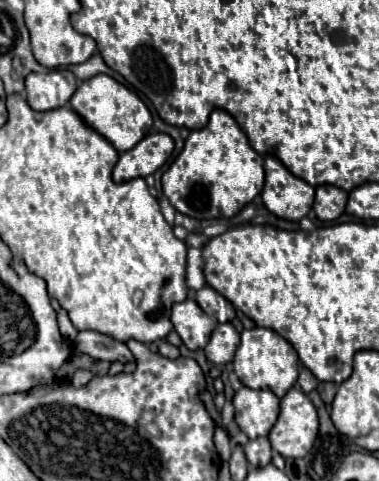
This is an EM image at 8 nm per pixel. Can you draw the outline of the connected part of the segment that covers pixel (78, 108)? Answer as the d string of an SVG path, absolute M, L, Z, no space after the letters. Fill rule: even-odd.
M105 73L93 75L91 79L83 81L69 103L75 109L75 113L85 121L85 125L97 131L101 137L105 137L119 153L137 145L141 137L147 137L153 125L151 111L147 109L147 105L133 91L129 91L125 85L121 85Z

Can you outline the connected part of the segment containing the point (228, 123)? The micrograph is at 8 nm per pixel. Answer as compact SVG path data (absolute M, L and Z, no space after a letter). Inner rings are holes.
M215 109L203 129L191 131L183 151L163 173L163 193L179 213L193 219L233 217L261 193L263 179L263 155L249 145L245 133L225 109Z

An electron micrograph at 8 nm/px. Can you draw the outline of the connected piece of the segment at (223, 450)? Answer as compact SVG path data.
M217 427L215 429L215 447L217 447L217 451L219 451L219 455L221 455L221 459L223 461L227 461L229 459L229 455L231 455L231 443L229 443L229 437L227 437L227 433L221 429L221 427Z

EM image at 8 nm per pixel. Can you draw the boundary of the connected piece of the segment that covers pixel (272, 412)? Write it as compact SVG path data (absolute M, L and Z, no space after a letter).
M241 387L235 397L235 421L239 429L249 437L257 439L271 431L279 415L279 397L271 391L255 391Z

